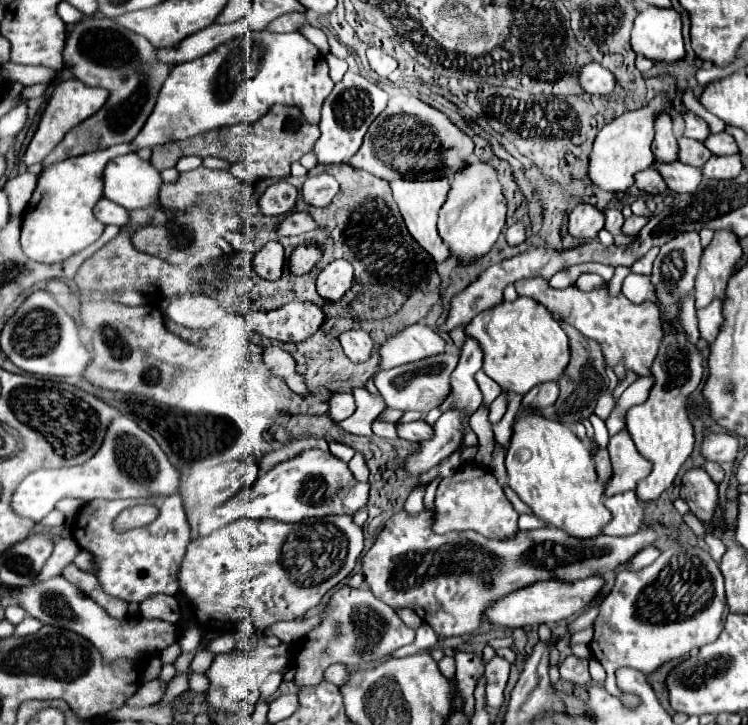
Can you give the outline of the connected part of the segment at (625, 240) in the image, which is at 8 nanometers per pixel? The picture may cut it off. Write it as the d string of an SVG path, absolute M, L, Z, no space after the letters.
M611 208L611 210L605 210L605 228L613 234L613 238L615 238L615 244L629 244L633 238L631 236L623 236L621 234L621 226L623 226L623 214L621 214L621 210L615 210L615 208Z

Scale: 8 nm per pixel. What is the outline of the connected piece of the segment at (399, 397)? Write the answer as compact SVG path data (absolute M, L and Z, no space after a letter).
M447 350L445 354L425 358L415 364L403 364L403 366L397 366L391 370L381 370L381 374L375 376L375 386L389 408L397 408L403 412L419 410L419 412L427 414L429 410L439 408L445 402L445 398L449 396L449 392L451 392L449 378L457 366L457 360L459 360L457 350Z

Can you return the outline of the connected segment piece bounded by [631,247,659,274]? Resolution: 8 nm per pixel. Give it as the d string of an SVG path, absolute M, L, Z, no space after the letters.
M653 247L643 258L639 258L633 266L631 266L631 272L637 272L637 274L649 274L651 266L653 266L653 260L659 253L659 247Z

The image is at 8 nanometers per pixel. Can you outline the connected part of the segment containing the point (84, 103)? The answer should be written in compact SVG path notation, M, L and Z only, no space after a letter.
M67 80L67 82L59 82L55 86L55 92L41 116L38 129L36 130L29 148L27 148L27 166L43 162L43 158L65 138L65 134L75 128L77 124L81 124L83 120L87 120L89 116L93 116L97 112L97 106L103 106L107 100L107 90L103 88L91 88L85 86L81 80Z

